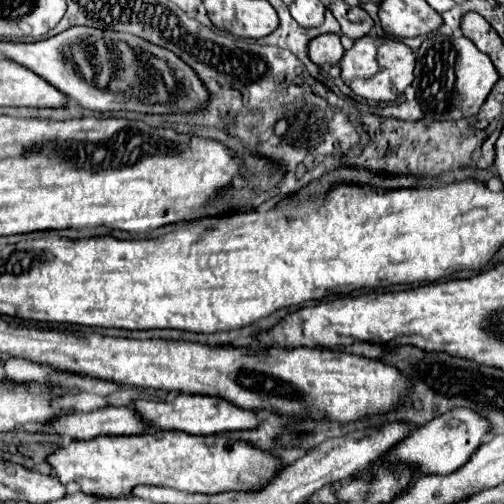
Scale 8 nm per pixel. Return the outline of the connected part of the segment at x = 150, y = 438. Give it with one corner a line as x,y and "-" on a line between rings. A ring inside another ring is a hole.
154,431
144,435
120,435
120,437
94,437
88,441
72,441
68,447
58,449
48,455
48,463
54,475
66,483
78,483
84,493
104,493
106,495
128,495
136,485
152,487
172,487
186,493
220,493
220,491
240,491
240,489
260,489
268,477
276,475
282,467
278,457
272,453
262,453
244,441
226,439
220,435
190,435
184,431

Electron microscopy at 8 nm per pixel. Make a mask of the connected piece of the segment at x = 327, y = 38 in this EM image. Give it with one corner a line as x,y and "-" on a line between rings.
334,33
314,37
308,45
308,55
310,55
310,61
320,67
336,65
344,55
344,49
340,45
340,37

